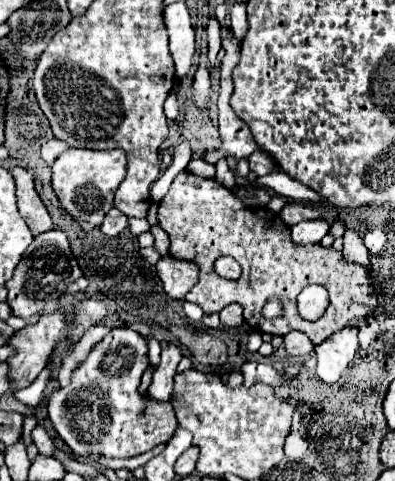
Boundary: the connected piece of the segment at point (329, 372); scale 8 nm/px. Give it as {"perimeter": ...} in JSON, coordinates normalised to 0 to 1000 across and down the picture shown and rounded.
{"perimeter":[[[876,678],[846,690],[825,711],[800,719],[800,778],[810,790],[841,798],[861,786],[866,769],[896,744],[906,728],[906,686],[896,678]]]}

